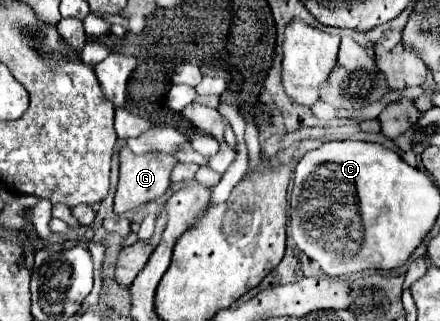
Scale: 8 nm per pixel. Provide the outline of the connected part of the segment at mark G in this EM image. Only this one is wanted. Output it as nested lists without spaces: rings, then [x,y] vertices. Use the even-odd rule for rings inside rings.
[[[124,146],[120,150],[120,180],[118,180],[118,190],[114,198],[114,212],[124,214],[150,200],[164,196],[164,192],[170,188],[170,172],[174,166],[176,166],[176,158],[170,154],[146,152],[138,156],[128,146]]]

